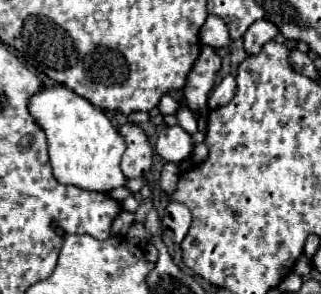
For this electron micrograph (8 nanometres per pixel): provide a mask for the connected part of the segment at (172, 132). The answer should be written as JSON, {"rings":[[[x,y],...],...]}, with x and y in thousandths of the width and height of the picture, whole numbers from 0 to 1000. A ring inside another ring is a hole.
{"rings":[[[558,425],[514,432],[514,439],[502,439],[495,459],[489,459],[483,507],[489,507],[489,520],[495,520],[514,548],[564,554],[570,541],[595,534],[595,520],[601,520],[595,459],[589,459],[583,446],[570,446]]]}

